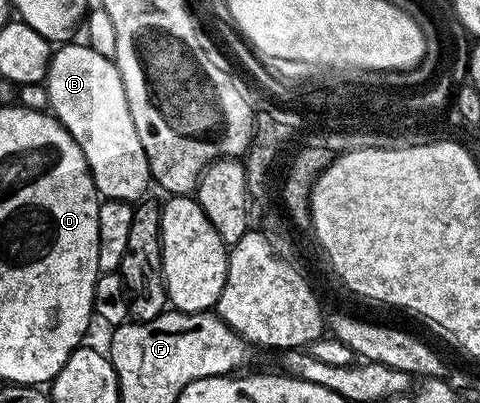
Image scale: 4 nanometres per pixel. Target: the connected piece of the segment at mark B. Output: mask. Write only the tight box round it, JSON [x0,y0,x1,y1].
[44,42,152,202]

